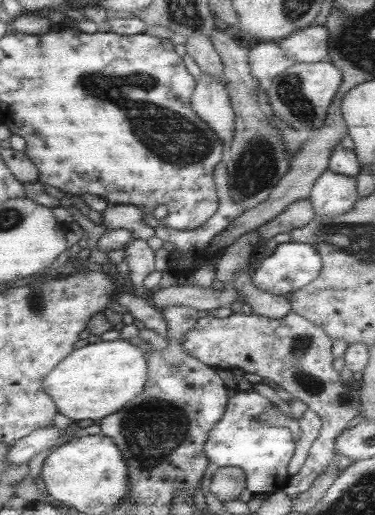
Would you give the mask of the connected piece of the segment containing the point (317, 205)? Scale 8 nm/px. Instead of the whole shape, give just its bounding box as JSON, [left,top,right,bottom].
[309,169,358,221]

